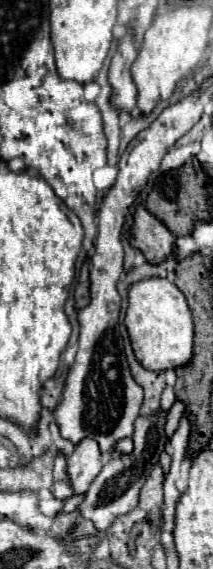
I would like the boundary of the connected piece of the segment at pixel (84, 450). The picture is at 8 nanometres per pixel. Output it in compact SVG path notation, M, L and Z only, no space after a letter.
M81 440L75 446L75 452L67 458L67 472L73 482L75 494L87 492L89 484L103 468L103 452L99 452L97 440Z

